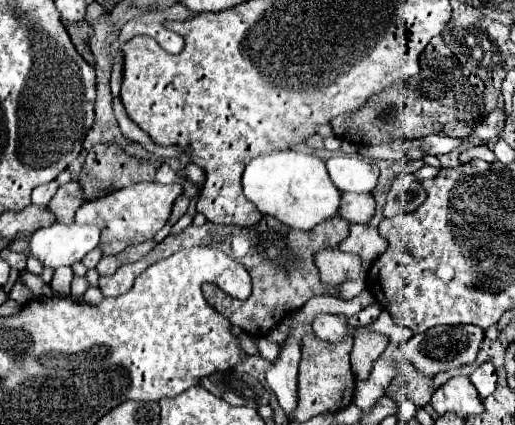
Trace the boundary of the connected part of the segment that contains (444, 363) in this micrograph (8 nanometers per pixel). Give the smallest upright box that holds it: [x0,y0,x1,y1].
[395,326,483,374]

